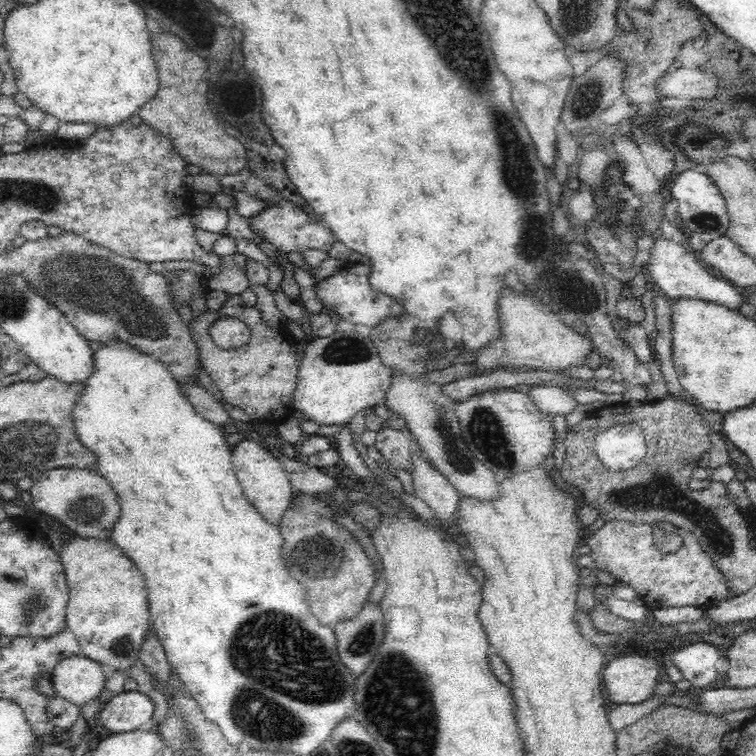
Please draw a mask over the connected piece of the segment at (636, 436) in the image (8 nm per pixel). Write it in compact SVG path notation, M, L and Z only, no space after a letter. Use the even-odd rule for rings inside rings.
M622 423L600 431L593 447L597 457L612 471L628 470L646 454L642 429L634 423Z

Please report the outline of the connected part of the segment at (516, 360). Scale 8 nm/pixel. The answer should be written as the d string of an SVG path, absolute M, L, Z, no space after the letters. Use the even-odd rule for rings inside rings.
M504 289L499 294L499 332L496 341L488 341L477 354L472 371L476 374L502 367L537 368L545 371L563 372L572 367L586 366L585 361L595 346L589 335L575 331L562 324L556 314L530 296Z

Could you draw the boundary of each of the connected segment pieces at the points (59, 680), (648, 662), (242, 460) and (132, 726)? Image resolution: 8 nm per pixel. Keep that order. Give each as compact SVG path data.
M80 654L59 661L50 680L56 695L80 708L99 698L107 678L100 663Z
M625 655L604 666L604 695L614 706L640 704L654 696L656 686L666 679L664 664L657 658Z
M242 439L231 447L232 466L241 484L244 497L258 510L262 519L272 525L278 525L290 507L291 497L294 496L286 471L279 460L260 442Z
M124 691L113 696L99 712L100 722L110 732L124 733L144 728L154 712L152 699L139 691Z

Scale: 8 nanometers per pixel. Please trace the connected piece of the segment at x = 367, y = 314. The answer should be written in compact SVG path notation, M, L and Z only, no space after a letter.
M347 264L337 273L315 283L314 293L324 308L330 308L341 320L347 320L353 325L362 324L364 331L371 330L382 321L395 317L402 312L402 305L392 298L375 292L368 283L370 265Z

